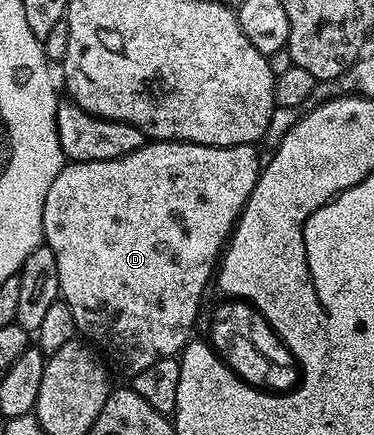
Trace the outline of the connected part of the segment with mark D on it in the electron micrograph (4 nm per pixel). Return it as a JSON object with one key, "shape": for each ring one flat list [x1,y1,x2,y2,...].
{"shape":[[149,141,144,147,139,148,135,153,131,153,127,157,119,157,111,161,87,161,86,163,66,162,62,167,59,177,55,177,55,181,51,181,51,189,47,189,47,201,43,201,43,229,45,237,44,246,51,249,51,253,55,253,55,265,59,265,59,285,61,286,60,298,71,309,71,313,75,317,75,325,78,332,86,340,92,341,102,352,109,351,109,355,128,373,136,373,147,369,147,365,155,365,155,361,160,359,174,358,178,353,184,351,186,343,190,342,193,326,197,323,197,314,201,311,201,298,205,295,205,286,211,283,215,275,215,268,218,266,219,260,223,254,223,248,229,242,229,236,233,234,233,228,237,226,237,218,240,217,241,211,245,208,245,203,251,197,251,193,255,189,257,179,261,176,261,168,263,159,257,156,258,148,252,143,244,143,243,145,235,145,234,147,208,147,207,145,199,145,198,143,186,143,184,141]]}

